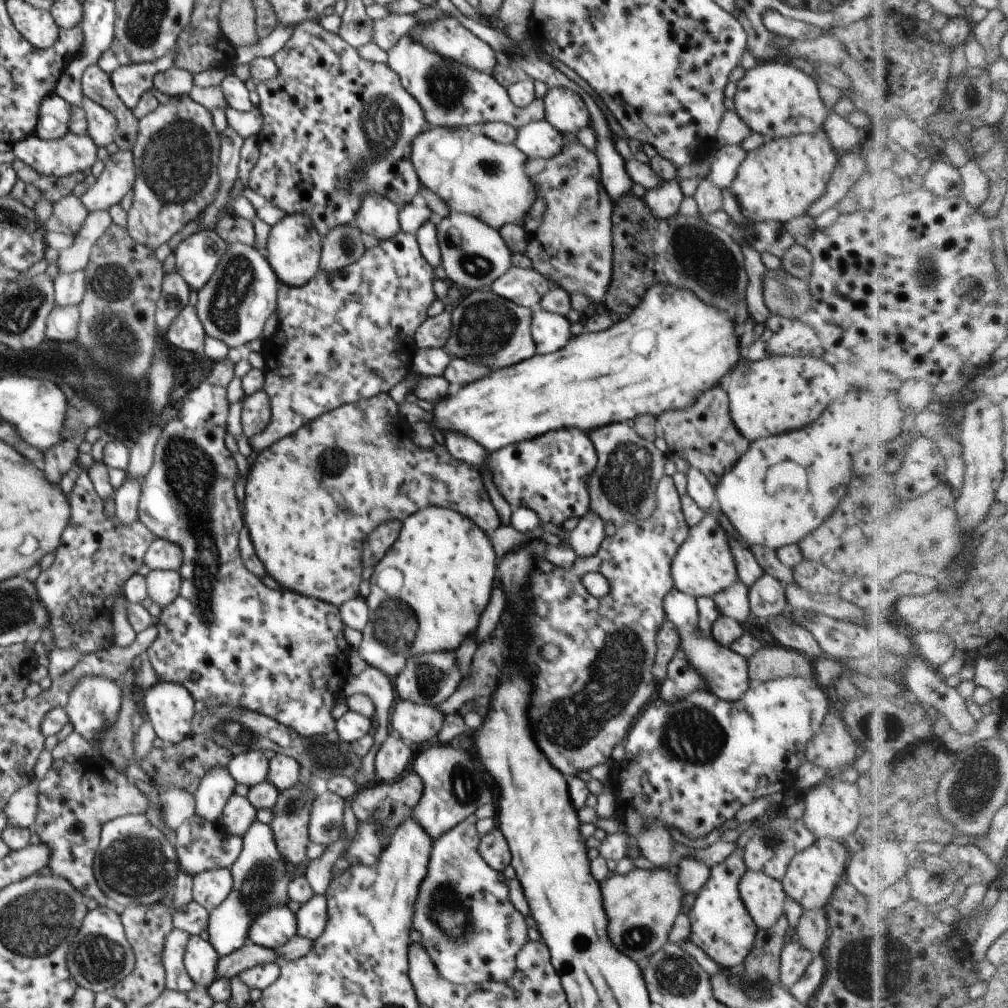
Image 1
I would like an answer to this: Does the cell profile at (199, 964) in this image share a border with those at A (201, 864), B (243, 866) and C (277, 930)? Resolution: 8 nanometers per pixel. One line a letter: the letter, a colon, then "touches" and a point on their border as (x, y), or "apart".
A: apart
B: touches (214, 948)
C: apart

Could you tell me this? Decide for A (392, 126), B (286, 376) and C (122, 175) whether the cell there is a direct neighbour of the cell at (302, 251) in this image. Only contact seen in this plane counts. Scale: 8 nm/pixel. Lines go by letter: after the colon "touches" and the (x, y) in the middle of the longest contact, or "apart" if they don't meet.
A: touches (309, 219)
B: touches (305, 283)
C: apart

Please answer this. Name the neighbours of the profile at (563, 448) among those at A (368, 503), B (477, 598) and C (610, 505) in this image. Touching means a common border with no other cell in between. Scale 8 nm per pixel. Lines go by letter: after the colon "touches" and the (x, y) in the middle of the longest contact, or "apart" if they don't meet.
A: touches (459, 459)
B: apart
C: touches (593, 469)

